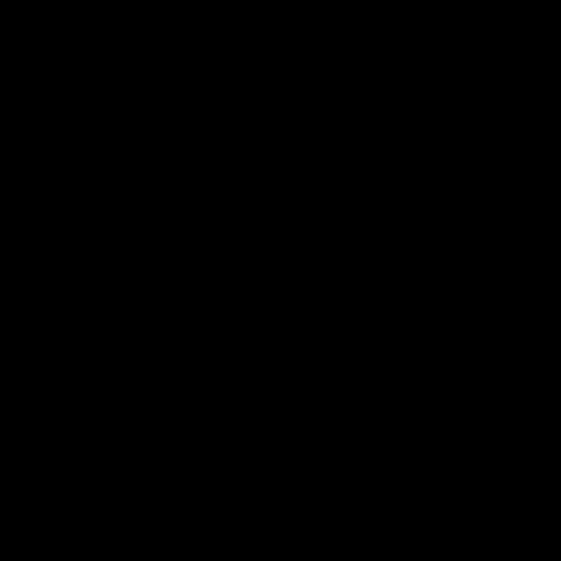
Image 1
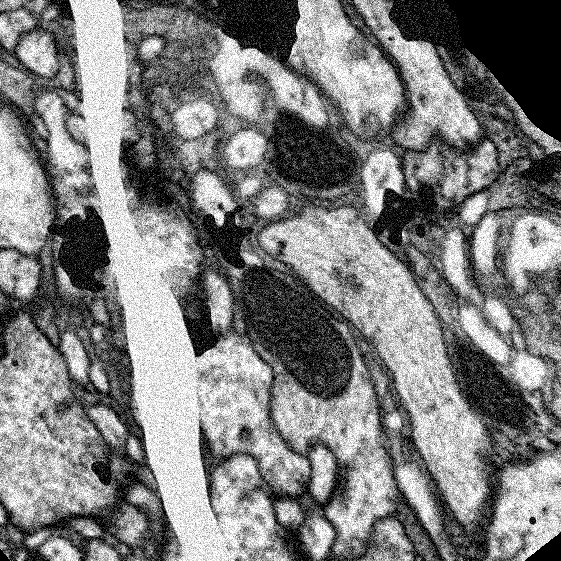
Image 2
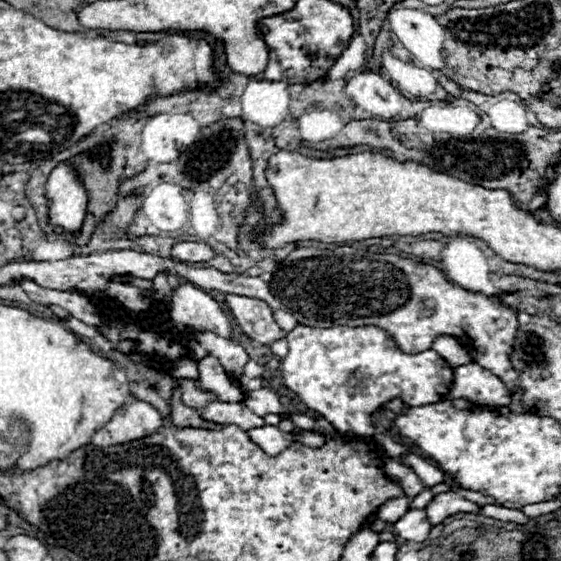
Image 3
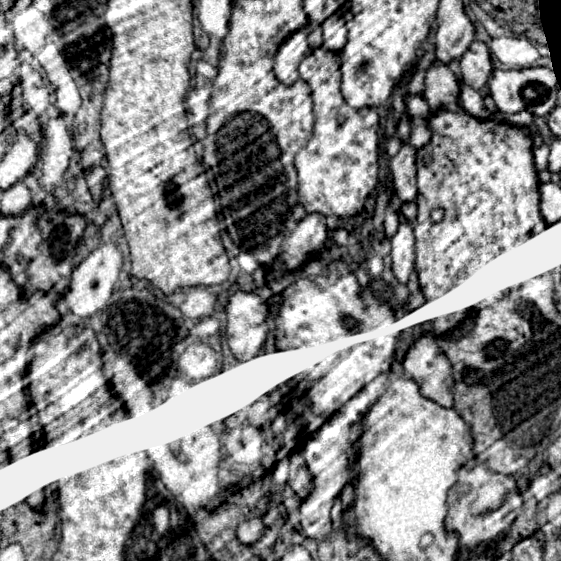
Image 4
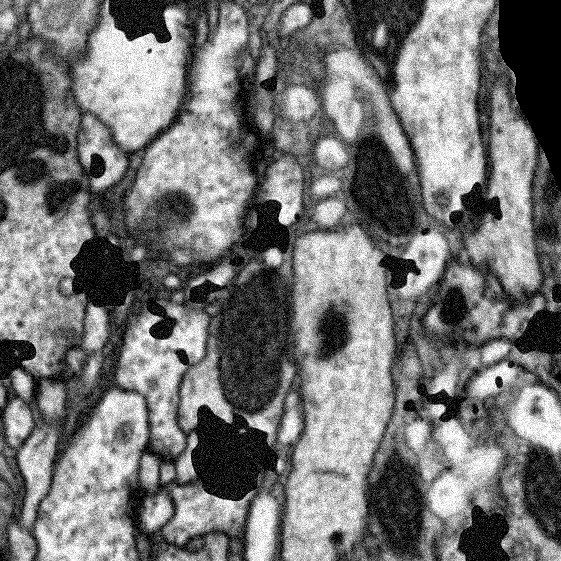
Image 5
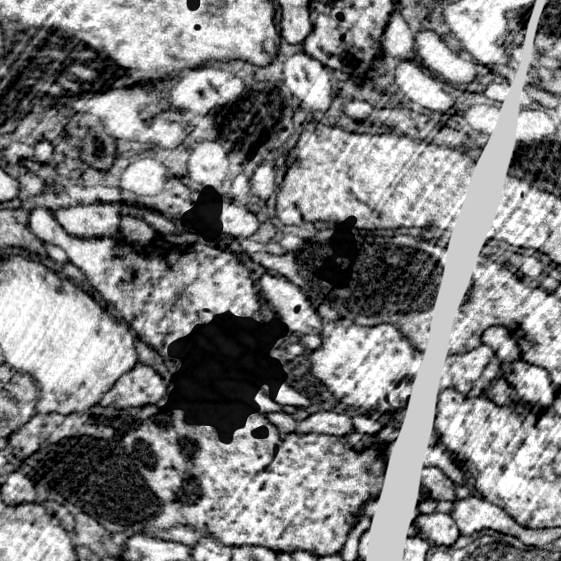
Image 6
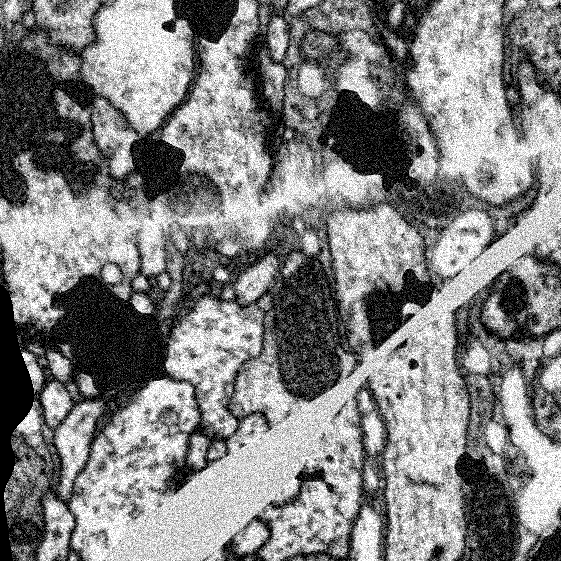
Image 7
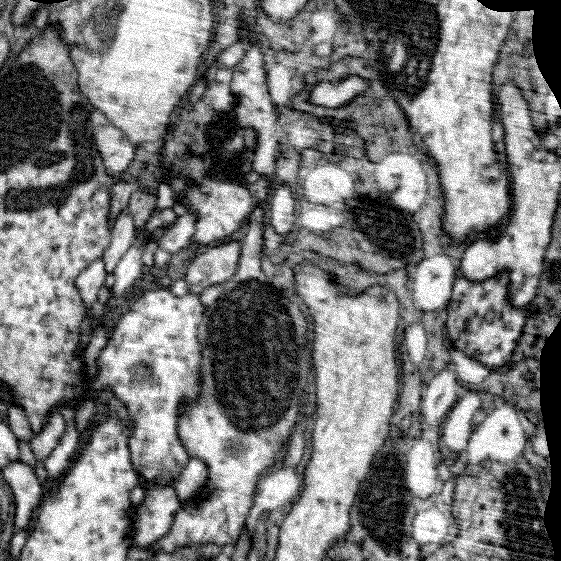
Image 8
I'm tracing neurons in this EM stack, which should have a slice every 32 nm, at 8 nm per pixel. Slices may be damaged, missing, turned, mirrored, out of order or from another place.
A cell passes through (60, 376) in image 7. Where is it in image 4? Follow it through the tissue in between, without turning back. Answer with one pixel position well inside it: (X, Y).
(470, 100)

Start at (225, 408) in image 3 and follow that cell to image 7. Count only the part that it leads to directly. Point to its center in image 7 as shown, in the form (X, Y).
(153, 255)

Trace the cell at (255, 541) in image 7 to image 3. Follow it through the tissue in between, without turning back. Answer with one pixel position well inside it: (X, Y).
(474, 383)

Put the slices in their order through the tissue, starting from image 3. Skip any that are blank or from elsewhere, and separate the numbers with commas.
3, 8, 6, 2, 4, 5, 7

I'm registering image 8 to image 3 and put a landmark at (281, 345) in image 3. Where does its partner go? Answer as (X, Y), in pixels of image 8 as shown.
(183, 287)

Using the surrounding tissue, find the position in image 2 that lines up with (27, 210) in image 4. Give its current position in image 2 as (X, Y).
(462, 207)

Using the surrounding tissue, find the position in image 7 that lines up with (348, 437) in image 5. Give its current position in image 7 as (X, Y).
(433, 441)

